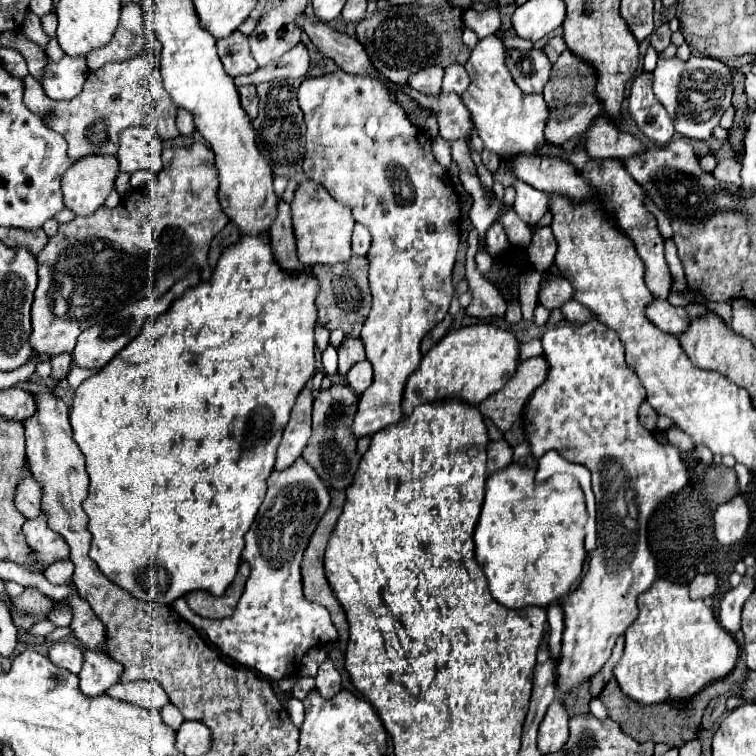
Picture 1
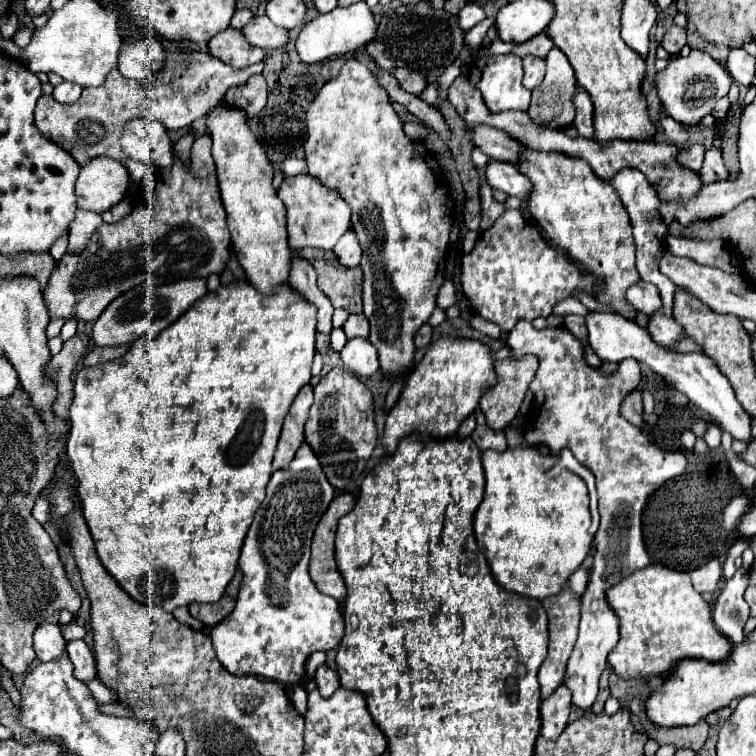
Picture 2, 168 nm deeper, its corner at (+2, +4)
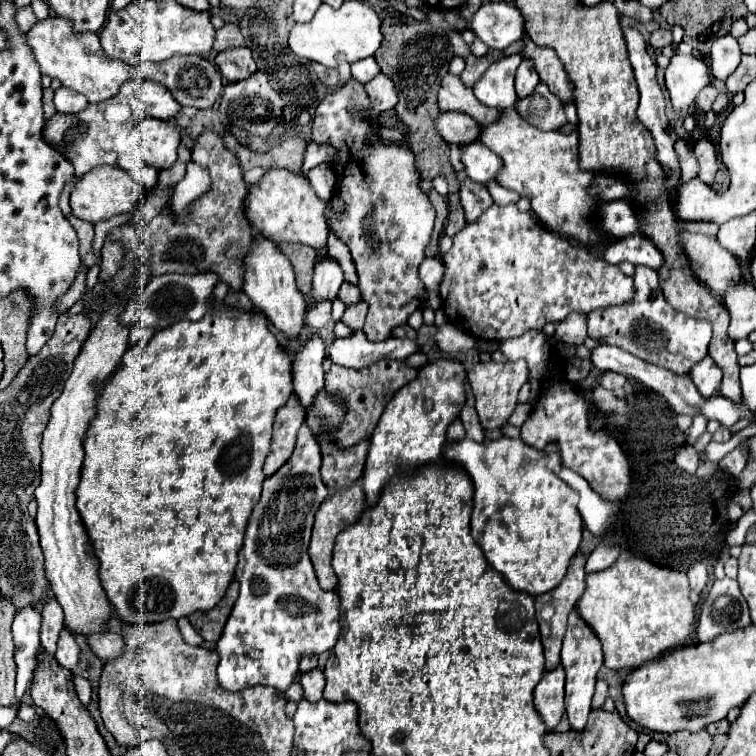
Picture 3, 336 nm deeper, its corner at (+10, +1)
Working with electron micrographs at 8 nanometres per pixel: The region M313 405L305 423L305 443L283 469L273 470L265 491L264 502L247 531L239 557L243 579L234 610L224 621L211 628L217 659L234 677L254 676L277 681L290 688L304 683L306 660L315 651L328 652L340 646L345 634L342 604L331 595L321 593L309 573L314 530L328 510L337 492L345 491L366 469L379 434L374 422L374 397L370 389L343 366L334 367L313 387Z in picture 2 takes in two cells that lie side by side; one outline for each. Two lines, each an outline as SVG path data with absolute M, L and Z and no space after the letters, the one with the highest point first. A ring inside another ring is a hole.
M343 366L334 367L313 387L313 405L305 423L305 443L314 449L323 473L337 492L345 491L366 469L379 434L374 422L374 397L370 389Z
M302 443L290 464L283 469L273 470L264 502L256 510L244 538L238 568L243 573L243 579L236 606L209 633L217 659L227 673L234 677L261 677L290 688L303 684L306 680L305 663L312 653L328 652L340 646L345 634L342 604L331 595L321 593L309 573L314 530L336 493L335 487L323 473L314 449L308 443Z

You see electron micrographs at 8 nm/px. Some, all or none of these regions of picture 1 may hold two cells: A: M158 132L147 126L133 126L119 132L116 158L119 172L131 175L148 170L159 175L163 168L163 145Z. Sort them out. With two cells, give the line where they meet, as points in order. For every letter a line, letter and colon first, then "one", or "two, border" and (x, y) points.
A: one

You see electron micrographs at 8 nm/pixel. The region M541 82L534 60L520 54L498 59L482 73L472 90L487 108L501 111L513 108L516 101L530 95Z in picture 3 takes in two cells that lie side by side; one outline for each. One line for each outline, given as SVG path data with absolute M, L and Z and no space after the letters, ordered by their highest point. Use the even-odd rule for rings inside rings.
M512 54L489 65L473 84L472 90L479 102L499 111L515 107L519 100L515 90L515 74L522 58L523 55Z
M523 56L515 74L515 90L518 98L530 95L540 82L539 74L535 70L534 60Z

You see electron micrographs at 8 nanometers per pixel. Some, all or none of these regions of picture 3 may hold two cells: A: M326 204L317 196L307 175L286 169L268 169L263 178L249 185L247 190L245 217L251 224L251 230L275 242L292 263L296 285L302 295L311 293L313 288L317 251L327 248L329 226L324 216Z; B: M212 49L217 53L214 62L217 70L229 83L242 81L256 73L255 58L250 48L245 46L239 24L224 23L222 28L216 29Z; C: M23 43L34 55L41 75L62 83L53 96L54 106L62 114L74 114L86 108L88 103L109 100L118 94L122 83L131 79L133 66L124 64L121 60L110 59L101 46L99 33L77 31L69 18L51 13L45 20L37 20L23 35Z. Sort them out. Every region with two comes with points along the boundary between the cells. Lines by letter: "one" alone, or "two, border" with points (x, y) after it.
A: two, border (277, 245), (283, 242), (298, 242), (313, 247), (316, 251)
B: two, border (244, 45), (227, 47), (217, 53)
C: two, border (62, 86), (65, 85), (78, 91), (89, 102)

